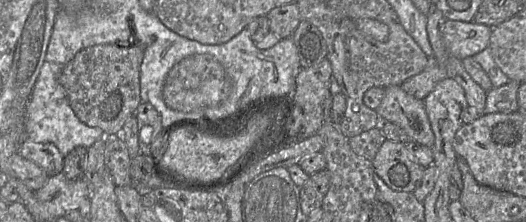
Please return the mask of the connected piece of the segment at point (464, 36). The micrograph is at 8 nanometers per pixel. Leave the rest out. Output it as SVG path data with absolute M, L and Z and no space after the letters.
M445 19L440 26L440 32L450 55L462 60L487 48L491 27L473 21Z

